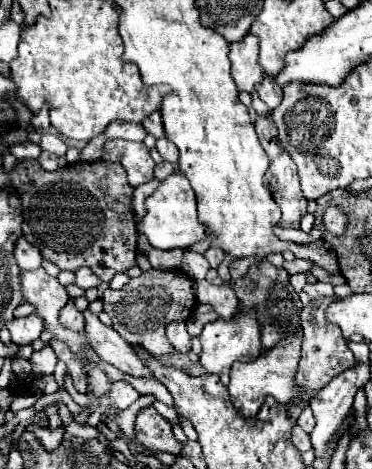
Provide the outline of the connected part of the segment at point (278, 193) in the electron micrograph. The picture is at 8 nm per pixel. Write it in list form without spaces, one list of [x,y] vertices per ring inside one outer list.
[[[257,116],[257,122],[255,122],[255,130],[257,130],[257,136],[261,140],[261,146],[265,148],[271,164],[265,172],[265,182],[267,182],[267,188],[273,192],[273,198],[277,202],[277,206],[281,208],[281,220],[277,226],[281,228],[299,228],[299,220],[301,216],[307,212],[307,200],[301,192],[301,186],[299,186],[299,178],[297,178],[297,168],[293,166],[293,160],[289,158],[289,154],[285,154],[285,150],[281,150],[277,146],[277,132],[275,132],[275,126],[273,126],[273,120],[271,116]]]

